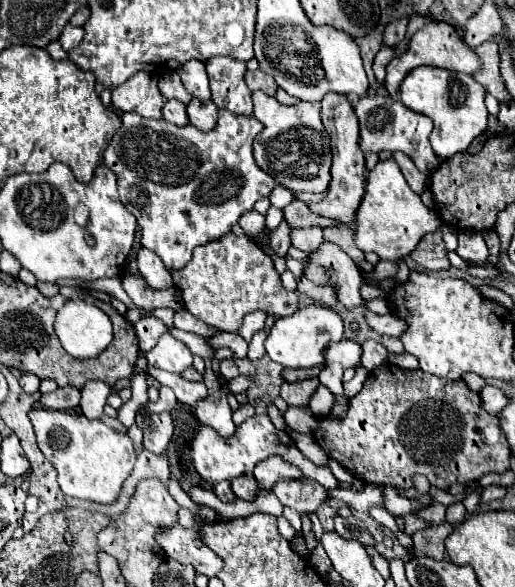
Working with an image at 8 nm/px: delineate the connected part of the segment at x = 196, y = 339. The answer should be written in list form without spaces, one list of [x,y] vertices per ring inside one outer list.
[[[170,329],[170,333],[176,337],[176,339],[182,339],[188,349],[194,353],[194,355],[200,355],[204,359],[224,359],[224,357],[234,357],[234,351],[228,349],[228,347],[222,347],[222,349],[212,349],[208,345],[208,339],[196,335],[196,333],[188,333],[188,331],[180,331],[180,329]]]

